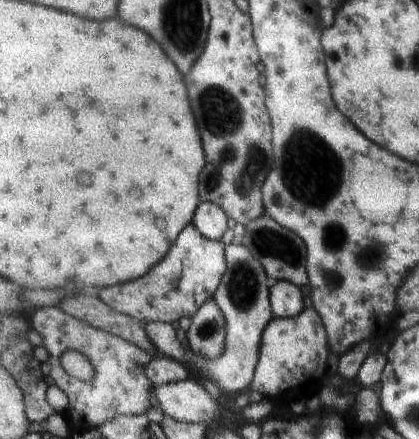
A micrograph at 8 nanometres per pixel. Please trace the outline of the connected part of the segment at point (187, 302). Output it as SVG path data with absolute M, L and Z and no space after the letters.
M193 223L187 226L170 253L149 274L139 280L102 287L97 293L109 306L135 316L145 325L155 320L171 323L183 318L194 319L199 310L215 298L223 284L229 268L227 250L228 246L222 241L207 238Z

